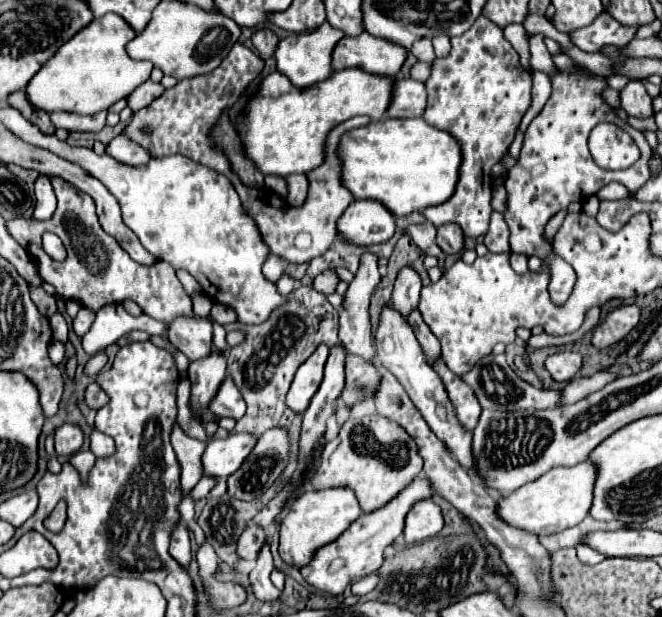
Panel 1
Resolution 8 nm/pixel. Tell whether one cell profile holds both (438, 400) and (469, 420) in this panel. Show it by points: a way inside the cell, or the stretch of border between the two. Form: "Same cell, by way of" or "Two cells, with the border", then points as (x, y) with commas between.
Two cells, with the border (432, 366), (446, 388), (446, 393), (452, 402), (458, 421), (467, 432), (473, 432)

